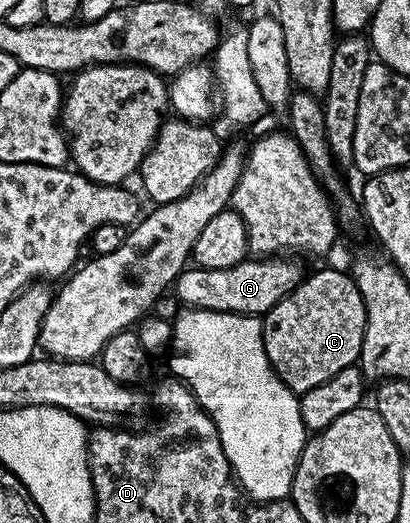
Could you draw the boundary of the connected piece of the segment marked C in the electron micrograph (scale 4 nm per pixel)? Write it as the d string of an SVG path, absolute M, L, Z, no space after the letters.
M322 269L303 279L284 300L264 315L262 338L264 351L276 375L296 395L320 387L336 371L355 364L361 358L366 308L364 299L349 272Z

